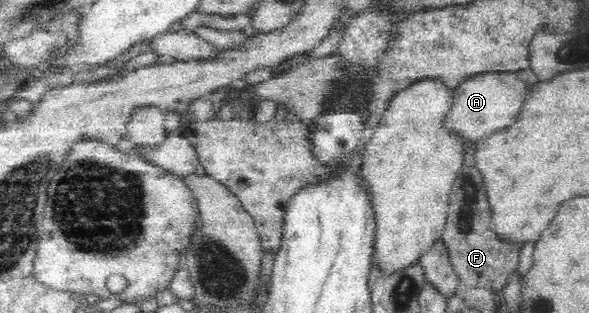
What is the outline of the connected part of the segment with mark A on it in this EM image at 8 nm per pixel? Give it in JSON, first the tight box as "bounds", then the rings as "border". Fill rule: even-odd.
{"bounds":[443,72,528,141],"border":[[[516,72],[476,74],[453,90],[452,105],[443,126],[456,135],[479,141],[515,123],[525,107],[527,91],[528,85]]]}

